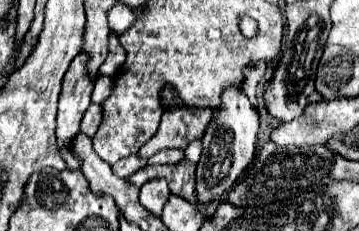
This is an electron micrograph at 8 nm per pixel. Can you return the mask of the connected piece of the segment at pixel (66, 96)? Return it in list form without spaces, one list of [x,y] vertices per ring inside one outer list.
[[[77,54],[63,76],[63,88],[59,94],[57,112],[57,146],[67,164],[67,170],[79,170],[81,160],[71,154],[71,142],[79,134],[79,124],[85,110],[91,104],[93,82],[85,74],[87,56]]]

